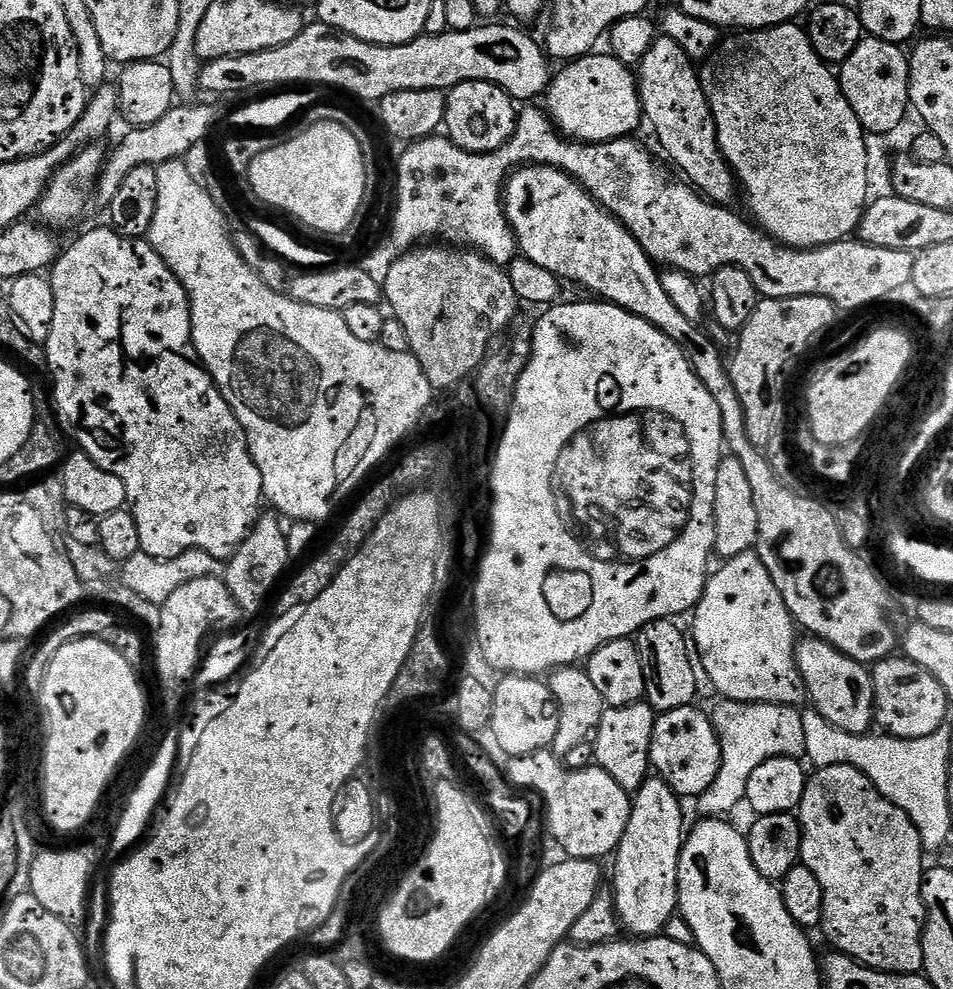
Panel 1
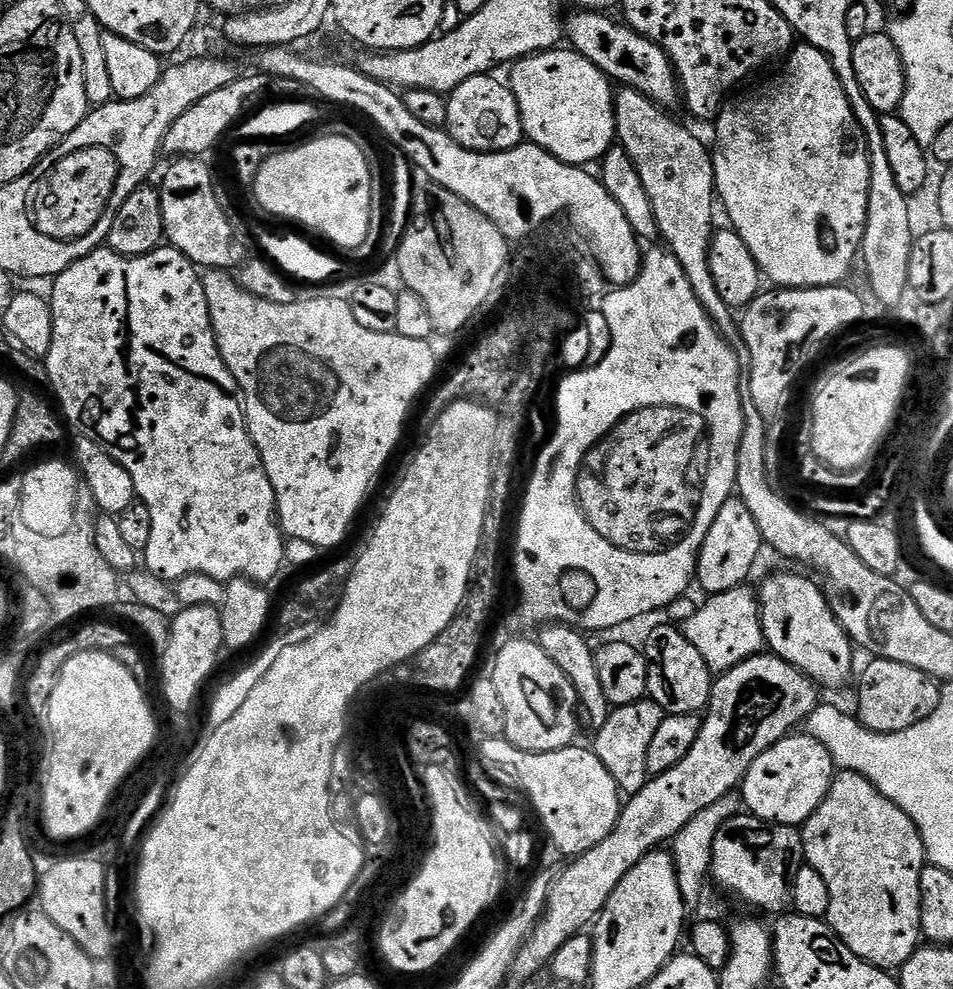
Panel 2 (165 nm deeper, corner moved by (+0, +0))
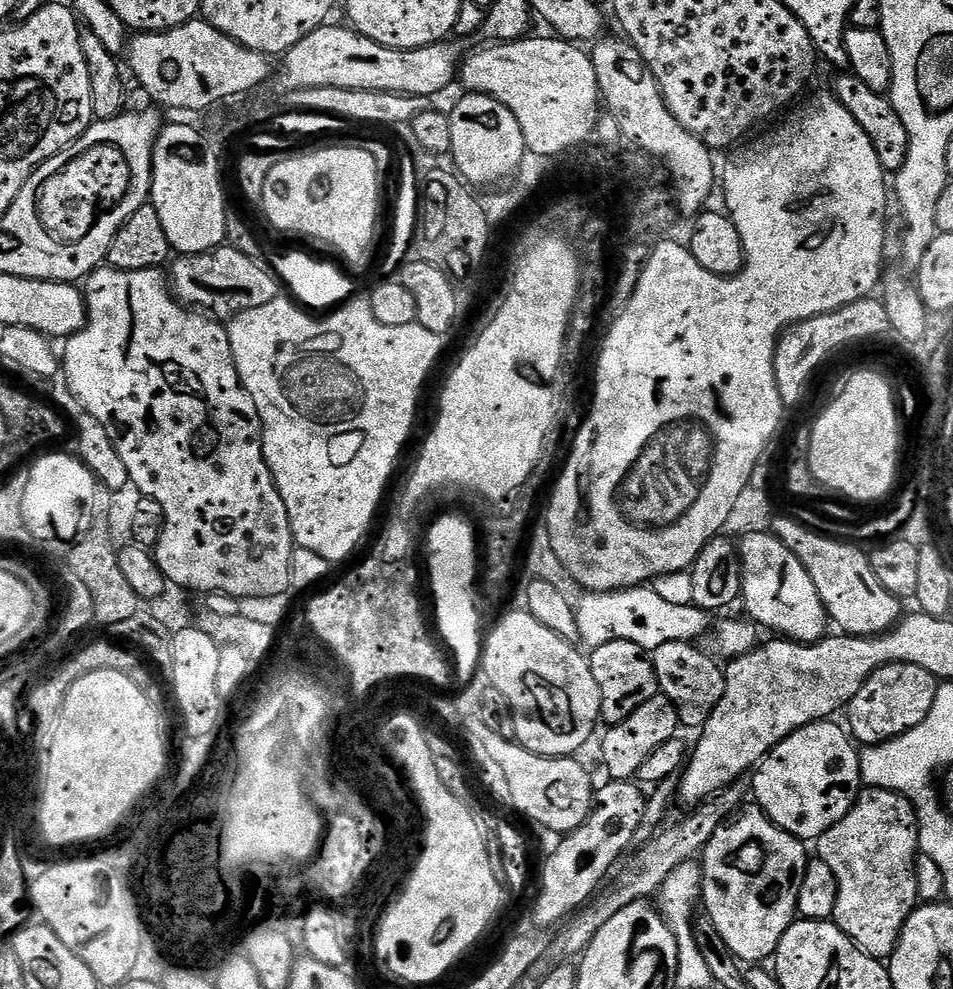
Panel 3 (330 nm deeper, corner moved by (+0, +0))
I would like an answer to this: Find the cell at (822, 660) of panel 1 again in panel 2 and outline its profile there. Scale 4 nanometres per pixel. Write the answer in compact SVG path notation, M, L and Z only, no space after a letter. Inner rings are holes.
M792 572L765 578L764 585L758 588L764 643L771 655L781 656L802 670L821 689L840 688L852 676L854 645L836 620L823 587L817 581L816 584Z

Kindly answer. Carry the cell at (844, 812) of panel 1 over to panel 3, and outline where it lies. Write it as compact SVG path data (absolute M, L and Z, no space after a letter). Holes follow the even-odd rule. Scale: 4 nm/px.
M875 786L865 787L846 818L830 826L830 830L815 841L814 852L819 859L826 861L830 870L834 870L834 878L838 878L838 902L832 915L834 923L867 956L881 962L887 961L898 946L910 914L918 906L916 857L920 852L920 823L916 817L916 807L896 792Z

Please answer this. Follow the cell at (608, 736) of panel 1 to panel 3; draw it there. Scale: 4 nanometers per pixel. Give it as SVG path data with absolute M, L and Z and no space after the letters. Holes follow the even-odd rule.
M657 694L642 702L642 706L638 706L638 710L630 714L630 718L607 729L608 733L600 744L600 756L604 759L605 770L609 772L607 775L613 780L632 780L639 777L642 762L646 762L646 758L650 758L650 754L654 754L654 750L658 750L662 742L670 742L681 728L680 715L670 698Z

